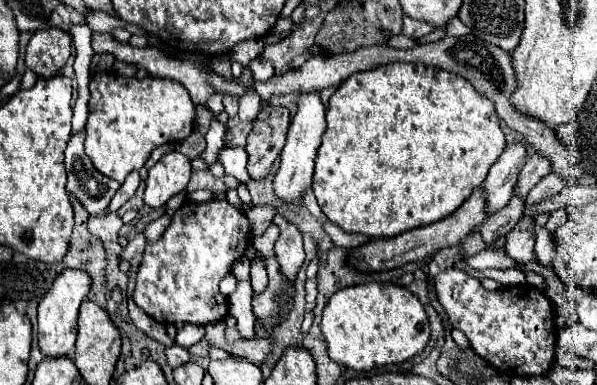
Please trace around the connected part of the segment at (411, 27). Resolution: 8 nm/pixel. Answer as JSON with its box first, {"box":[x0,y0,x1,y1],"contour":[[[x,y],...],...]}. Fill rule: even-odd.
{"box":[402,16,434,38],"contour":[[[404,16],[404,20],[402,20],[402,34],[408,36],[408,38],[422,38],[422,36],[426,36],[432,30],[434,28],[430,24],[426,24],[426,22],[412,20],[408,16]]]}

